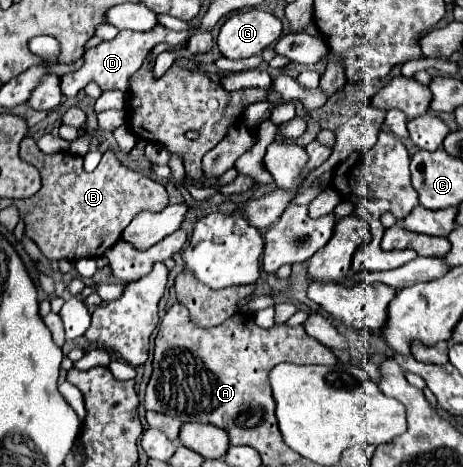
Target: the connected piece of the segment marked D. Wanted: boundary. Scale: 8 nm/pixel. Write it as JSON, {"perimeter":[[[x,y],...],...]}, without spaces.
{"perimeter":[[[162,25],[154,27],[154,31],[146,31],[146,33],[140,33],[140,31],[120,31],[118,37],[114,37],[112,41],[104,41],[100,43],[98,47],[94,49],[88,49],[84,53],[84,65],[80,71],[76,73],[66,73],[62,77],[62,93],[66,97],[76,97],[88,83],[98,83],[102,91],[112,91],[112,89],[118,89],[118,91],[126,91],[128,87],[128,79],[142,67],[144,63],[144,57],[150,53],[150,49],[154,49],[156,45],[165,43],[170,46],[176,46],[184,43],[188,39],[188,31],[170,31]]]}

